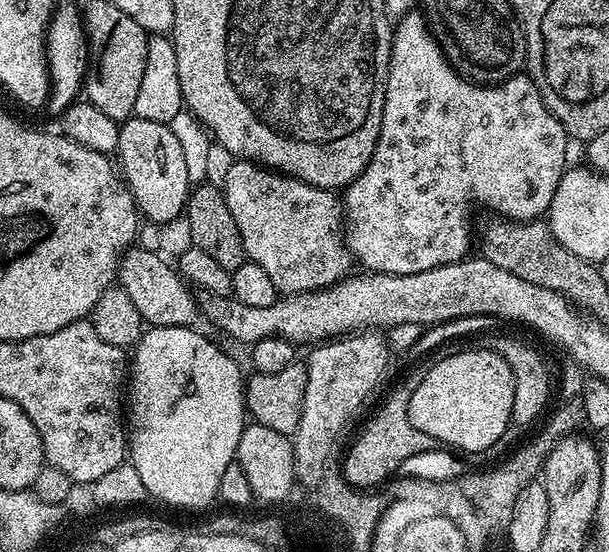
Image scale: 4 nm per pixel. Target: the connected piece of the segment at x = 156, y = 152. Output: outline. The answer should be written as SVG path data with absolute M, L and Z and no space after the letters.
M134 116L122 123L119 127L117 166L122 181L126 182L140 215L146 221L162 224L184 213L193 184L189 180L189 172L185 172L185 155L181 152L181 143L177 136L173 136L168 123Z

